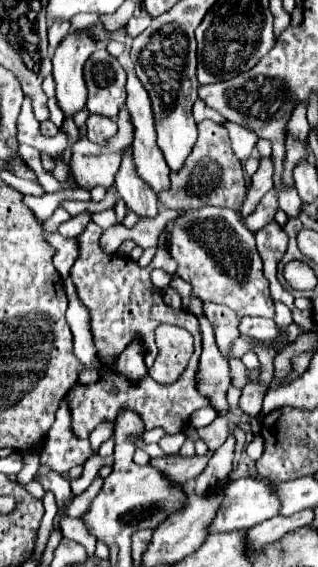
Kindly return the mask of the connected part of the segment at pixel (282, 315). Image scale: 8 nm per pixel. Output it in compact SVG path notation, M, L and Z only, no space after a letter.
M275 302L275 322L279 324L279 330L285 330L293 322L291 312L287 310L287 306L283 306L279 302Z

